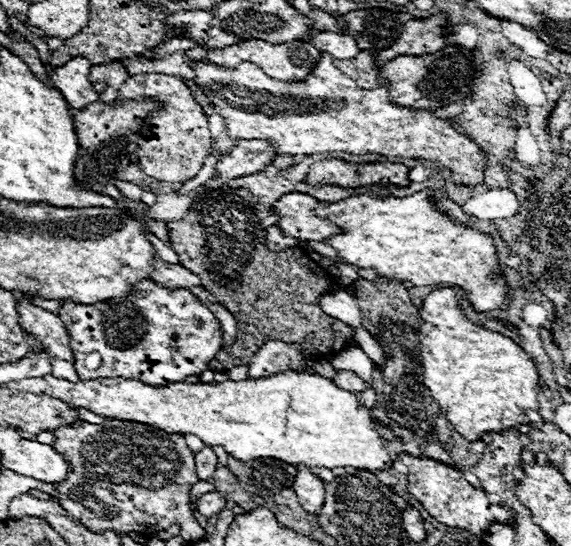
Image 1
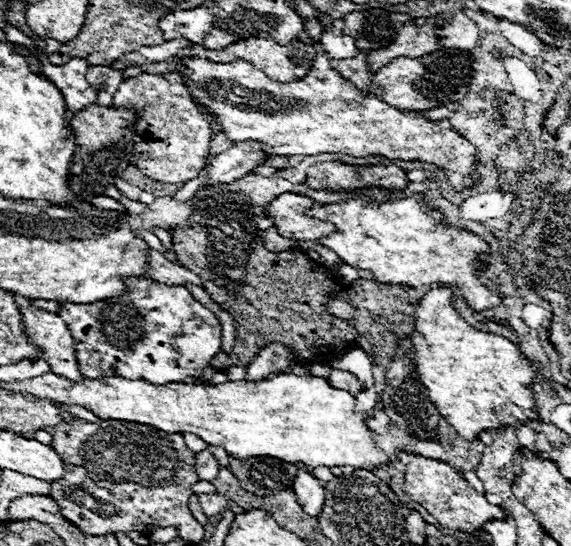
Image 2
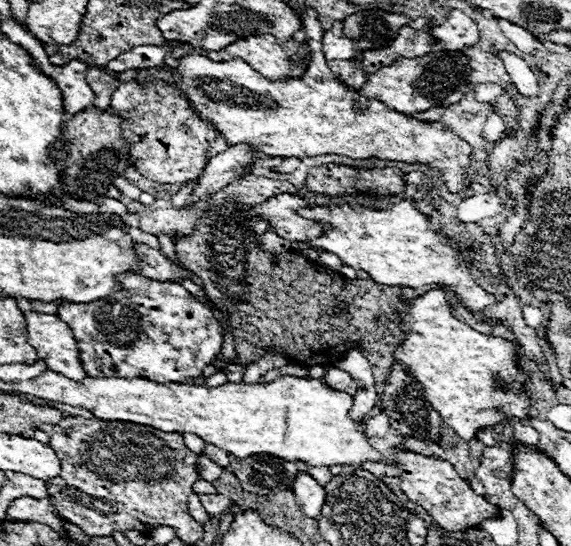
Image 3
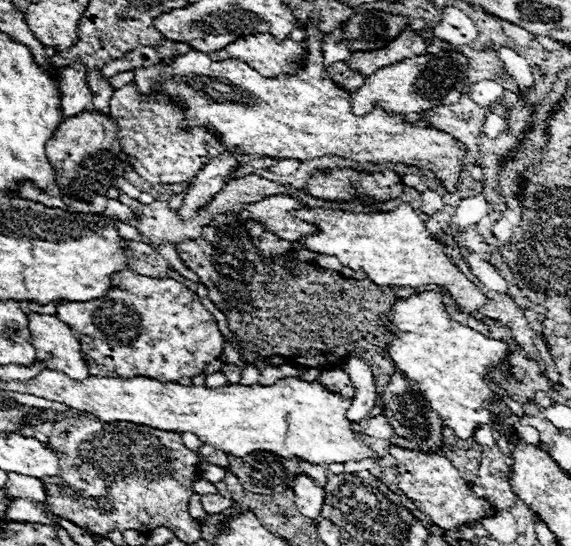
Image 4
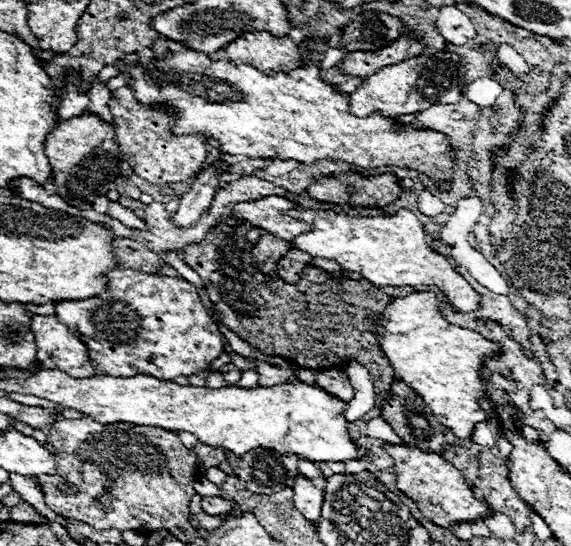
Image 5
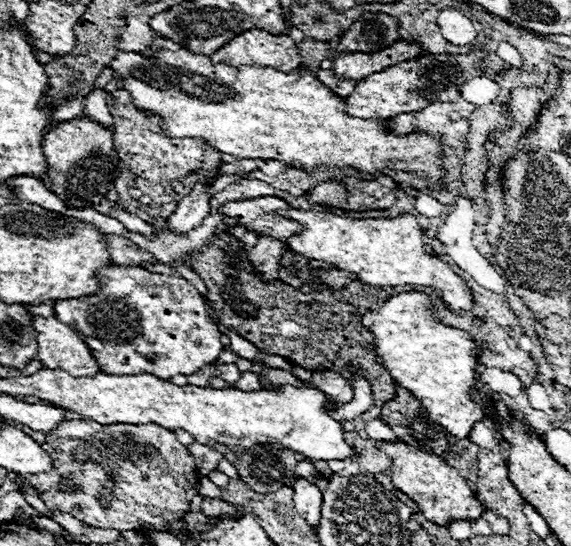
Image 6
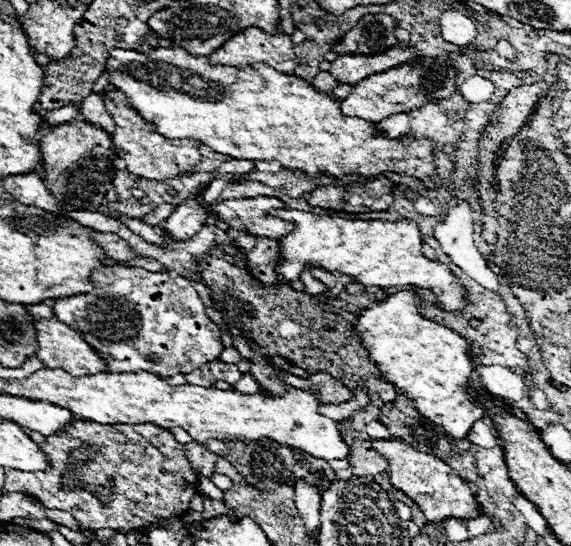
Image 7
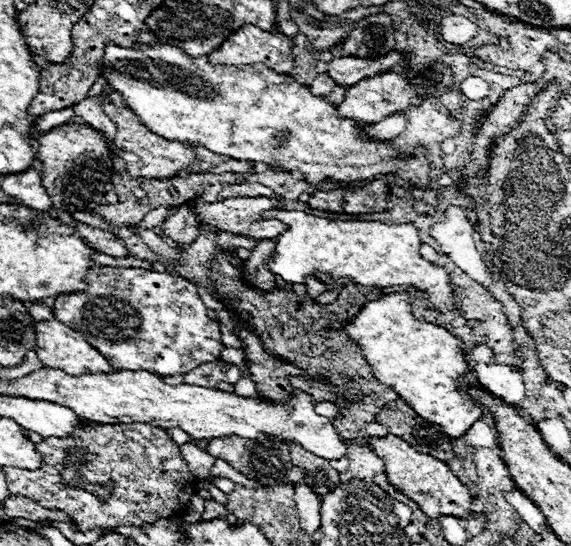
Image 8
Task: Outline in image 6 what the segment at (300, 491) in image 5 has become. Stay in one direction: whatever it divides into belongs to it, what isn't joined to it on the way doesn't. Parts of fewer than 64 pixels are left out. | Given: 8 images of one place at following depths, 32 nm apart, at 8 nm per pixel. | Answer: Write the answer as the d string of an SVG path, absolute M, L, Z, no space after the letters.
M296 478L294 482L294 506L302 514L302 518L310 526L318 526L320 522L320 506L322 506L322 492L318 486L310 484L306 478Z

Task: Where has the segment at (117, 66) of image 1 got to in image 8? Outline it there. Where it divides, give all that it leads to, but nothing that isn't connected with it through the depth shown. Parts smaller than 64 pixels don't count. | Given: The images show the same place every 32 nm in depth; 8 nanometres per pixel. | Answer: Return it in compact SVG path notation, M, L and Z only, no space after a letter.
M96 96L94 98L84 98L80 104L74 104L74 110L76 110L76 116L82 118L82 122L86 122L86 124L94 126L96 130L104 132L106 138L108 138L108 142L110 142L110 150L114 150L112 140L114 140L114 134L116 134L116 126L104 114L98 98Z

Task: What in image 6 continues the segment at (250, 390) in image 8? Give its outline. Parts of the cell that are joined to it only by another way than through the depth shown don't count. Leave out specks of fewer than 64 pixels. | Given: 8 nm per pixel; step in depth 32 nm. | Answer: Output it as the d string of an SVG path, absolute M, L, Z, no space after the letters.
M242 372L242 378L234 384L240 390L258 390L260 382L258 382L258 374L254 372Z

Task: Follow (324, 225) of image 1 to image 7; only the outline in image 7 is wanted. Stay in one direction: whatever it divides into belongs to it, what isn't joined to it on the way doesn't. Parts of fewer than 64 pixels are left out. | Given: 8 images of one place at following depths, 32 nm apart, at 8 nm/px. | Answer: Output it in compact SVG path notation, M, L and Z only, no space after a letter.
M260 196L260 198L240 198L240 200L226 200L218 206L210 206L208 214L216 214L222 222L230 228L250 232L254 236L266 238L284 238L294 230L292 222L282 222L280 218L270 216L270 210L286 208L286 204L278 198Z

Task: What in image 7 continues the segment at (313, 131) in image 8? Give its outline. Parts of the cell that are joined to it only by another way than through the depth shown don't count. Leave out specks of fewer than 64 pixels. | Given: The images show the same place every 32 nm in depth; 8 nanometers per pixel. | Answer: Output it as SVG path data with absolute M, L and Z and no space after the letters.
M114 48L106 62L106 70L110 72L110 82L118 90L126 92L130 104L146 120L154 122L158 132L166 138L200 140L212 150L236 160L278 160L284 168L302 170L308 176L316 176L324 170L338 178L346 174L374 176L392 170L424 180L436 174L434 146L428 138L386 138L376 132L374 122L342 116L340 102L330 98L326 92L316 90L312 82L294 74L276 72L266 64L212 66L206 56L192 56L182 48L156 48L148 52Z

